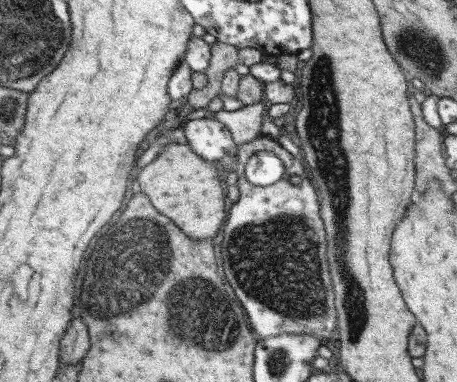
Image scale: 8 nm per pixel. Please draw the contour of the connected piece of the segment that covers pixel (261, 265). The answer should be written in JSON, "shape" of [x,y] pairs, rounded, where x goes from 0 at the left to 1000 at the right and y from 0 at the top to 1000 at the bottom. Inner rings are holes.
{"shape":[[[562,356],[545,372],[516,385],[514,403],[516,487],[523,500],[519,526],[505,537],[497,576],[488,586],[488,628],[479,644],[484,702],[490,733],[514,759],[519,785],[532,796],[545,853],[575,882],[602,882],[624,872],[635,877],[670,874],[707,893],[733,887],[735,812],[731,775],[711,681],[711,607],[698,560],[698,537],[689,497],[681,490],[661,437],[661,416],[639,408],[619,390],[606,366]],[[569,393],[595,398],[615,416],[621,435],[617,463],[589,487],[554,487],[532,461],[532,432],[538,419]],[[632,461],[654,461],[659,474],[646,484],[632,479]]]}

